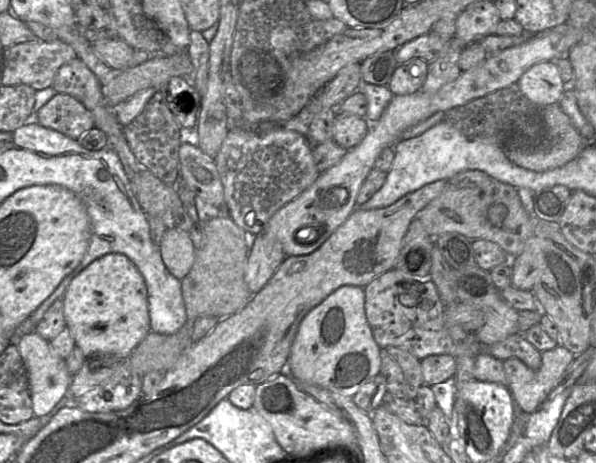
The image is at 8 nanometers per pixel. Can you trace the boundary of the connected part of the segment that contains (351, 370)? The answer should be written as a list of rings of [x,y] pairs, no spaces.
[[[344,285],[336,289],[329,296],[327,296],[320,304],[318,304],[312,310],[310,310],[303,318],[298,327],[296,336],[290,349],[289,357],[287,360],[286,372],[297,383],[316,385],[343,396],[353,397],[364,384],[369,382],[373,377],[380,373],[380,366],[381,366],[381,348],[376,344],[373,338],[371,328],[366,319],[364,288],[358,286]]]

